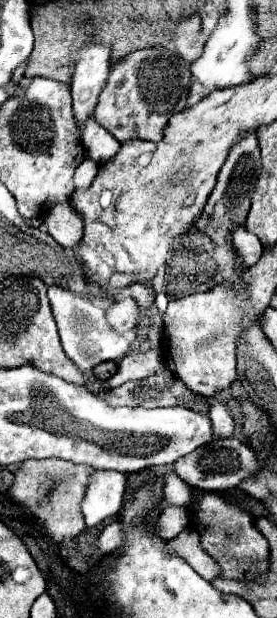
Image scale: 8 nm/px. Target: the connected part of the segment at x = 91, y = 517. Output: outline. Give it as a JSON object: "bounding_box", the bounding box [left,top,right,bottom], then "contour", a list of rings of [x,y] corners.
{"bounding_box":[81,470,125,526],"contour":[[[97,470],[87,484],[87,494],[81,502],[81,514],[87,526],[97,526],[109,516],[115,516],[123,502],[125,474],[113,470]]]}

